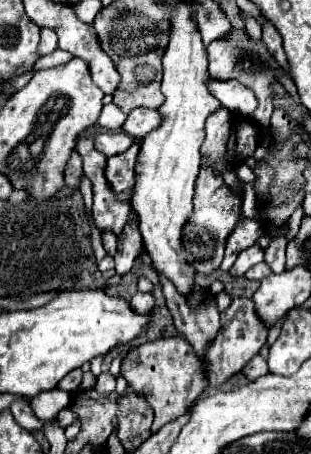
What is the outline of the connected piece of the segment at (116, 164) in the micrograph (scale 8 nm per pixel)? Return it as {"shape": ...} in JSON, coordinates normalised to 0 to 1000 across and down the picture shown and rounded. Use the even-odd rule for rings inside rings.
{"shape":[[[447,315],[421,319],[402,337],[363,341],[338,363],[338,394],[370,425],[389,425],[434,407],[434,363],[447,341]]]}

